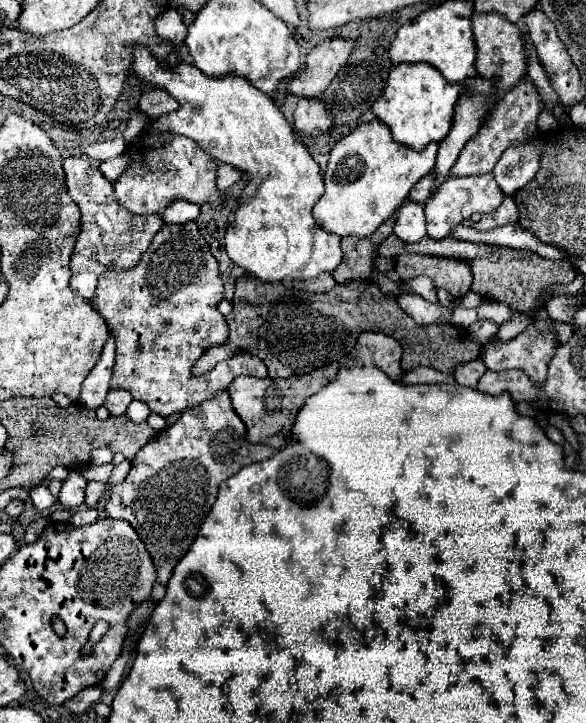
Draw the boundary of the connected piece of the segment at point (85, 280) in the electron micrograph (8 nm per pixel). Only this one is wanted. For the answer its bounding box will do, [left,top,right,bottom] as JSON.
[70,274,98,298]

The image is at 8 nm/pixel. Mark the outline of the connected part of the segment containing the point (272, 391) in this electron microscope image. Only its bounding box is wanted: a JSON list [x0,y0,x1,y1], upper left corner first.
[228,362,336,450]

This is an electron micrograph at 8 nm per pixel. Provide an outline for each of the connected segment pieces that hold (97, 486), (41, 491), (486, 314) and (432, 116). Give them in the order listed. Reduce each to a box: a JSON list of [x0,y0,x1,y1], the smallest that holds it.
[[86,482,106,508],[30,484,56,508],[480,300,512,324],[370,64,462,150]]

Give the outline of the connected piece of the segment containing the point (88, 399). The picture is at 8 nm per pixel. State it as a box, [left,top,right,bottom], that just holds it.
[80,334,114,410]

